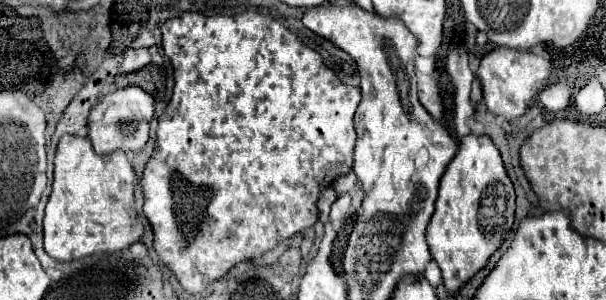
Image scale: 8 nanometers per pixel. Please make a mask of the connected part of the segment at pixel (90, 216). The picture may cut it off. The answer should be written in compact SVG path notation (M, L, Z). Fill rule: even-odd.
M62 136L56 148L54 158L54 182L52 194L46 204L44 214L44 248L54 260L70 262L80 260L92 254L114 254L126 250L130 244L140 240L144 226L134 212L134 182L136 174L122 150L116 150L106 156L98 156L92 150L88 138L80 136Z

